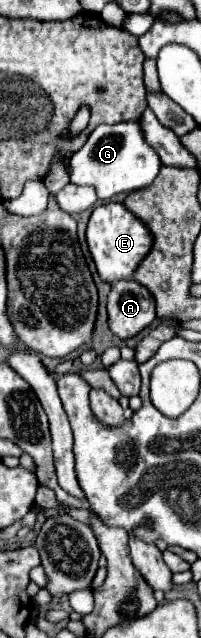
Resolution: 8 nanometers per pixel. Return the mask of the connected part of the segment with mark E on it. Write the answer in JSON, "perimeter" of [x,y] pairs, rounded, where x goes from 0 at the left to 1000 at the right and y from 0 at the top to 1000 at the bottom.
{"perimeter":[[[527,317],[468,326],[428,357],[428,376],[478,423],[498,436],[537,445],[577,445],[597,439],[657,436],[667,423],[687,420],[687,414],[716,408],[716,401],[756,386],[756,370],[736,357],[587,317]]]}

